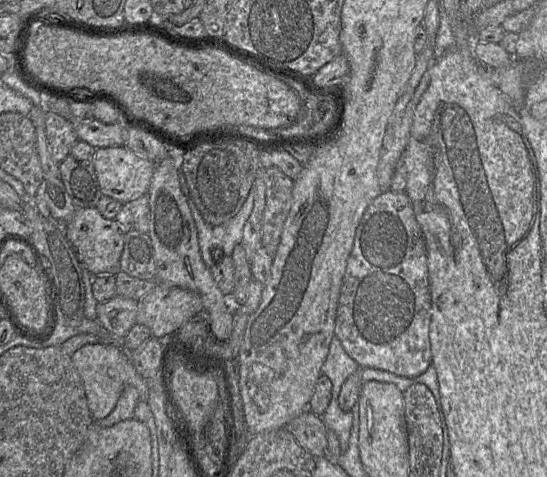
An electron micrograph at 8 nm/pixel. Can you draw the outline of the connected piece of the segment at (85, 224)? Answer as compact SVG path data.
M96 207L77 208L70 221L66 224L66 237L74 248L79 262L84 262L87 269L95 275L116 275L120 270L120 257L124 246L124 234L114 219L102 216Z

